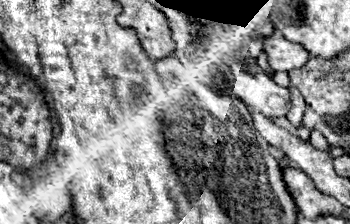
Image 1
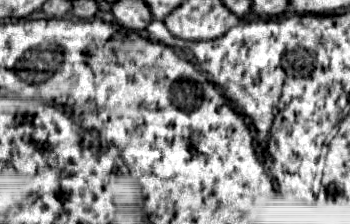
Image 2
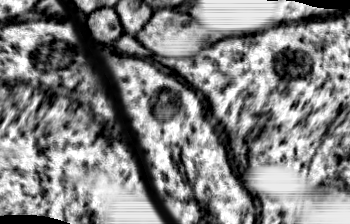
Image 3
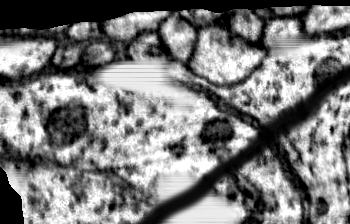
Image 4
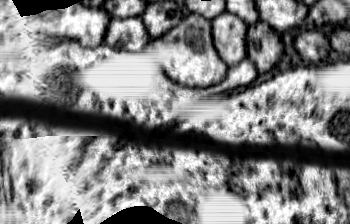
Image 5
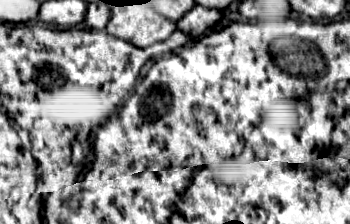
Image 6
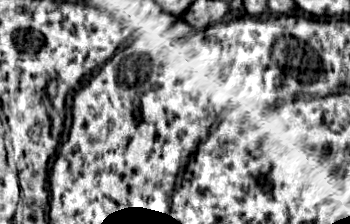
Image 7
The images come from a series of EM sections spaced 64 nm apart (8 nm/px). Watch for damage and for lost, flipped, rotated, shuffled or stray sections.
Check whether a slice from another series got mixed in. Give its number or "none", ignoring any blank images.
1

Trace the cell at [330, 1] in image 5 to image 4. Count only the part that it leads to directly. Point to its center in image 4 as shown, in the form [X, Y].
[87, 29]

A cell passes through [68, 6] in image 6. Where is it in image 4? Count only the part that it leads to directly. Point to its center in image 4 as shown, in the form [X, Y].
[279, 32]

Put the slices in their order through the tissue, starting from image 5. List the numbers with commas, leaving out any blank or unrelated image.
5, 4, 3, 2, 7, 6

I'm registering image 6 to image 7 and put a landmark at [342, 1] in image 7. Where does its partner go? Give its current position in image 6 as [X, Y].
[347, 5]

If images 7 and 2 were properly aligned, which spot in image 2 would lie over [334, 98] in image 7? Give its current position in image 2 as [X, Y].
[8, 94]

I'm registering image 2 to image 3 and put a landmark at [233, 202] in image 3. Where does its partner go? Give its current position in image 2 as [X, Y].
[251, 189]

